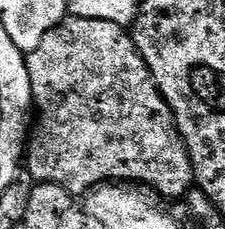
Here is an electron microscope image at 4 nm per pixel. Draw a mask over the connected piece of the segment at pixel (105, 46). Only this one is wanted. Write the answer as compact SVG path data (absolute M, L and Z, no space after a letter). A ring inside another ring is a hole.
M66 17L43 36L39 48L29 53L25 63L35 107L35 125L27 138L27 169L34 183L57 184L74 196L102 184L140 184L166 200L180 199L189 193L194 185L193 165L185 142L126 27L111 20Z

